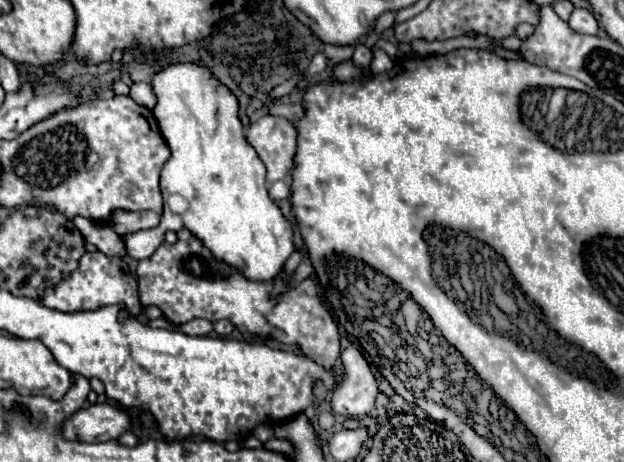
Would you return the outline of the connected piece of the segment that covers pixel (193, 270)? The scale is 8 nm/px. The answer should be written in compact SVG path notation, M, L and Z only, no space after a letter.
M190 238L186 242L178 240L176 244L162 242L150 258L140 260L136 274L138 274L140 302L144 306L158 306L164 312L164 318L170 320L172 324L186 324L194 318L206 318L210 322L228 318L240 332L262 334L262 336L276 338L278 342L298 346L302 350L302 354L306 354L308 358L312 358L316 364L320 364L324 368L332 368L340 358L338 324L334 322L332 314L324 306L320 288L316 286L314 278L306 278L298 286L288 286L288 290L284 294L280 294L278 298L270 298L272 282L252 282L252 280L244 278L244 274L240 274L240 270L236 270L224 262L218 262L198 238Z

